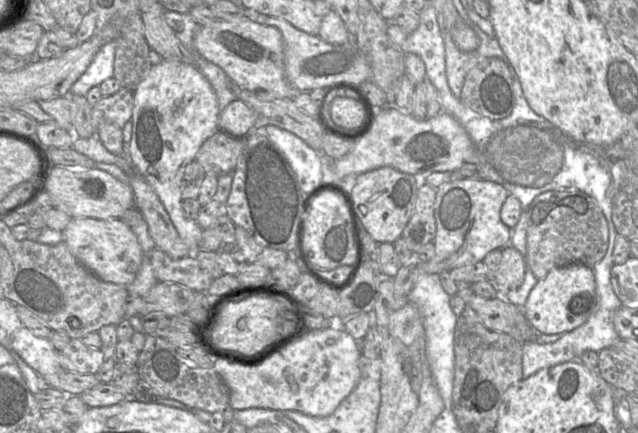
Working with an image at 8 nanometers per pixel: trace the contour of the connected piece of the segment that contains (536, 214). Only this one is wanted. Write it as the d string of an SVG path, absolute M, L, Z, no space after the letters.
M581 190L546 191L536 196L527 208L526 263L537 279L554 268L582 263L592 268L606 254L608 223L597 201Z

